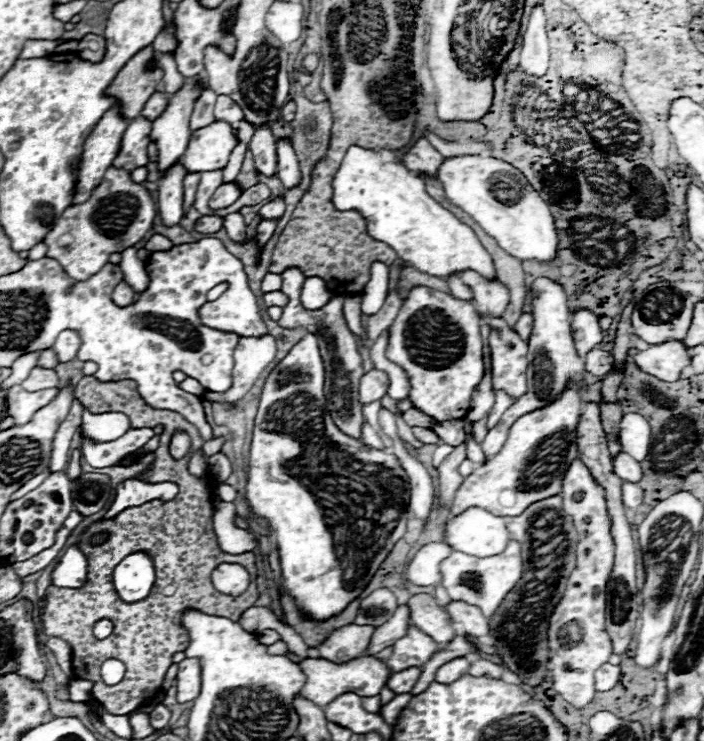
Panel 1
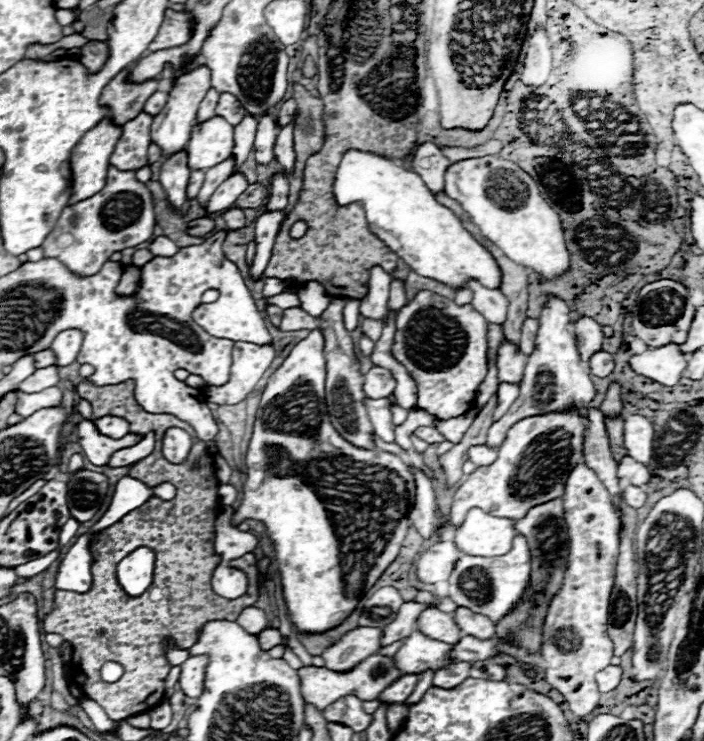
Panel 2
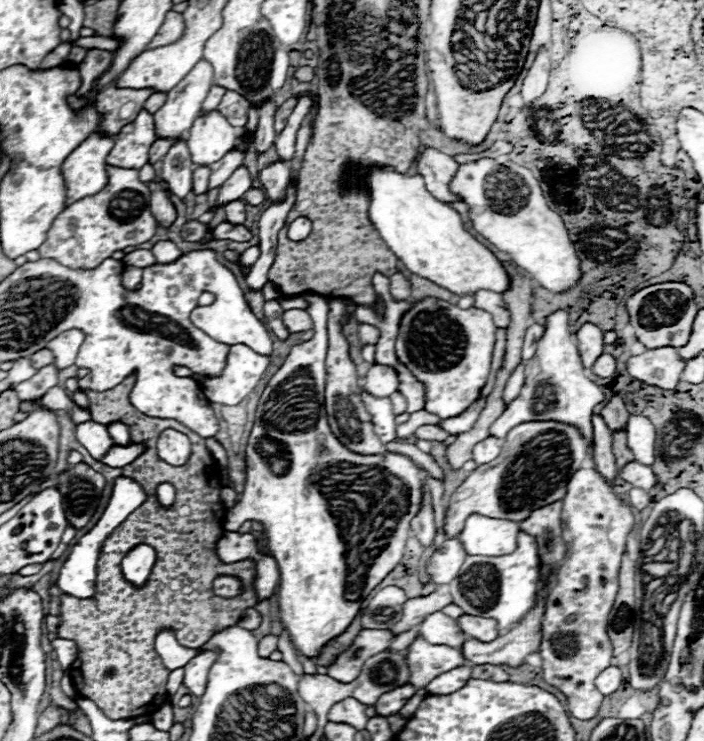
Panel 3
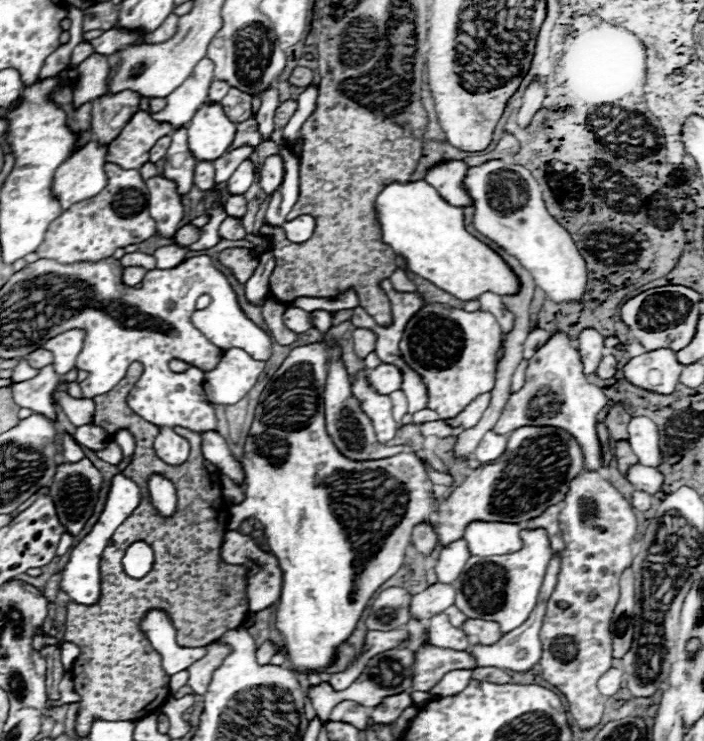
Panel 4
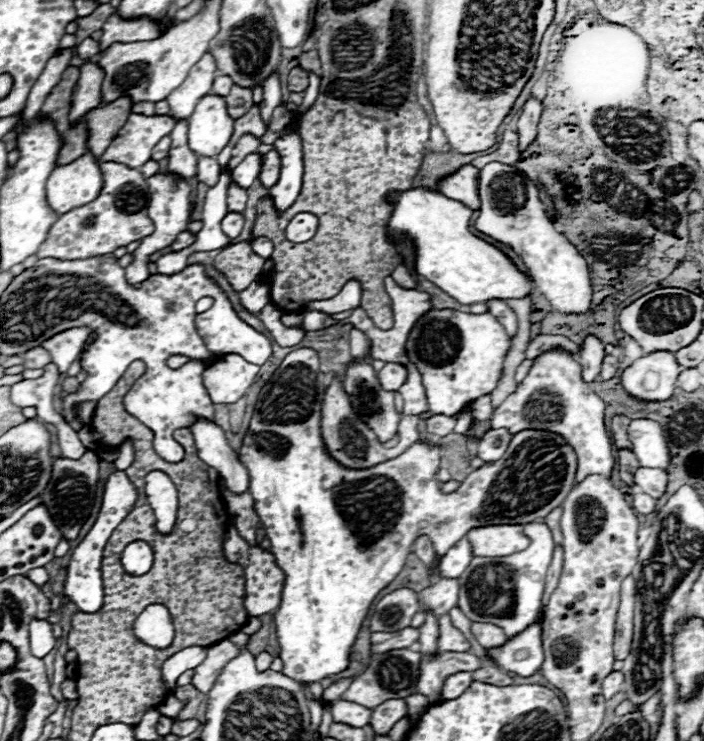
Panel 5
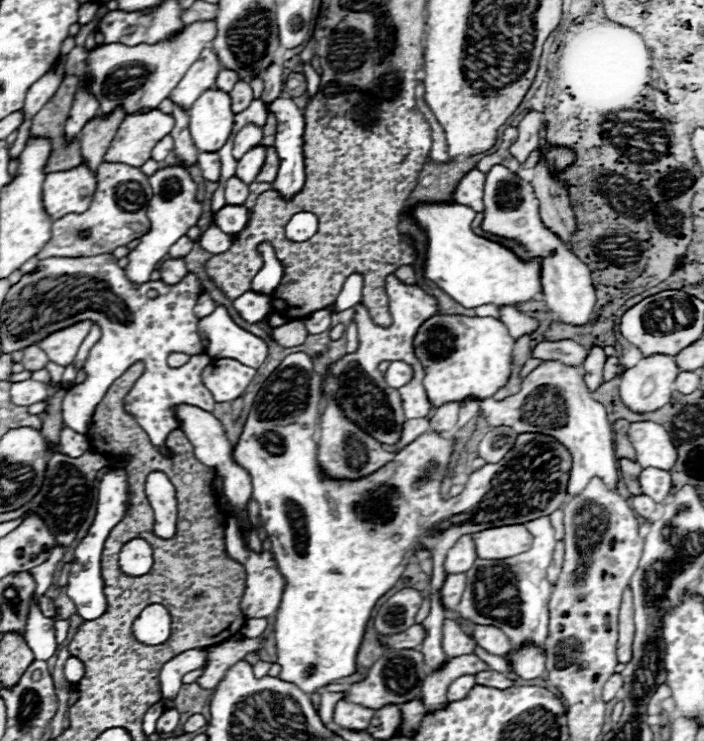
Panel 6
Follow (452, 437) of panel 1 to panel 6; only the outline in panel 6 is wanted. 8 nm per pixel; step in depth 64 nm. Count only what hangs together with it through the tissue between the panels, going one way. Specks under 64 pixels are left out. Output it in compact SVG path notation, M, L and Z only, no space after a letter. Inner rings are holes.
M542 360L520 386L520 392L496 402L494 398L480 400L480 412L494 428L512 426L514 432L540 432L554 436L572 454L572 472L568 482L568 494L576 496L590 478L598 476L612 488L618 482L618 458L614 454L612 424L608 422L606 408L594 400L584 384L582 372L576 366L566 366L558 360Z

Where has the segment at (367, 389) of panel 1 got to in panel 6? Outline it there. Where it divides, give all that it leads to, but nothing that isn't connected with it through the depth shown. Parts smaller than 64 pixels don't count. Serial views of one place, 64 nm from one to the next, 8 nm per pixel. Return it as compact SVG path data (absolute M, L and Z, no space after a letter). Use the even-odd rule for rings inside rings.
M390 362L388 370L384 372L384 380L390 384L390 388L402 388L408 384L408 380L412 380L412 368L404 362Z

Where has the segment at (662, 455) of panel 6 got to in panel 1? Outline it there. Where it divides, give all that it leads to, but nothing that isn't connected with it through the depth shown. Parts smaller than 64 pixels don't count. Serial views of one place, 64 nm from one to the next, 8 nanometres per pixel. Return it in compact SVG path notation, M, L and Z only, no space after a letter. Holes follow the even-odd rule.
M624 414L618 440L622 444L622 452L640 462L646 458L650 448L650 424L638 414Z

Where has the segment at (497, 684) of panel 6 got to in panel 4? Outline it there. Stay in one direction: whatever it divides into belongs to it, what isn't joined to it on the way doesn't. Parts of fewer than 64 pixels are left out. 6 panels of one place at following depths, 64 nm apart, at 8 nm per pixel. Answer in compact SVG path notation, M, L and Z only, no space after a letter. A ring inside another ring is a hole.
M478 666L472 670L472 678L478 680L486 680L486 682L496 682L496 684L508 684L512 682L512 678L500 670L500 668L490 668L490 666Z

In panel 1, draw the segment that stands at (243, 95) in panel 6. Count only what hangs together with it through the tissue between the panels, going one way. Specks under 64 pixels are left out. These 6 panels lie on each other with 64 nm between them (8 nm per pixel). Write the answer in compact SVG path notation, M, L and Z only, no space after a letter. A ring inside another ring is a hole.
M218 96L216 108L214 108L214 116L216 116L218 120L226 120L226 122L230 122L230 124L240 122L240 120L244 118L242 108L238 108L238 104L234 104L234 100L228 98L228 96Z

